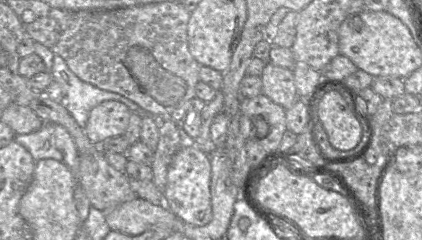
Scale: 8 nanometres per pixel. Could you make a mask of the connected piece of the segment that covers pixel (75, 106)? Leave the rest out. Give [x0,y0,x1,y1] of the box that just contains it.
[51,54,141,129]

